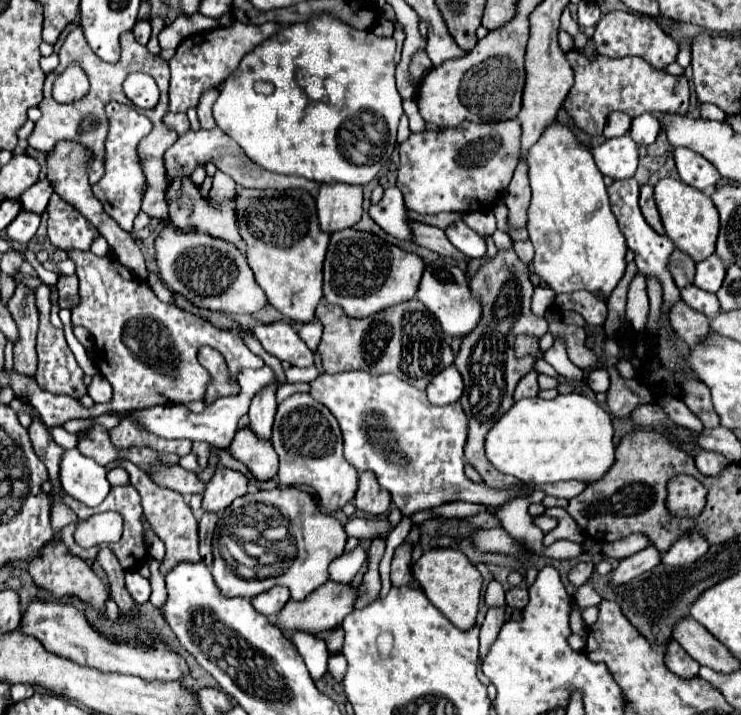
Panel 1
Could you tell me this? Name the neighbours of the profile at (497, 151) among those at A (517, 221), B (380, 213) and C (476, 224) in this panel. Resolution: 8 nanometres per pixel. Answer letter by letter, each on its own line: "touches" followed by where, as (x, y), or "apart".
A: touches (511, 178)
B: touches (403, 196)
C: touches (477, 211)

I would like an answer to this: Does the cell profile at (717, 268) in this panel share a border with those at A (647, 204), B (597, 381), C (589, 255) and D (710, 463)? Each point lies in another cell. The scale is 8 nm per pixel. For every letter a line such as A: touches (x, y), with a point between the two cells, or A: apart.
A: apart
B: apart
C: apart
D: apart

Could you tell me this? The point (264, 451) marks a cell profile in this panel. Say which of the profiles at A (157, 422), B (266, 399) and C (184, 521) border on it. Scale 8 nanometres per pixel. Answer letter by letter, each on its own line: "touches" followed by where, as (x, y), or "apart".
A: touches (232, 439)
B: touches (256, 436)
C: apart

